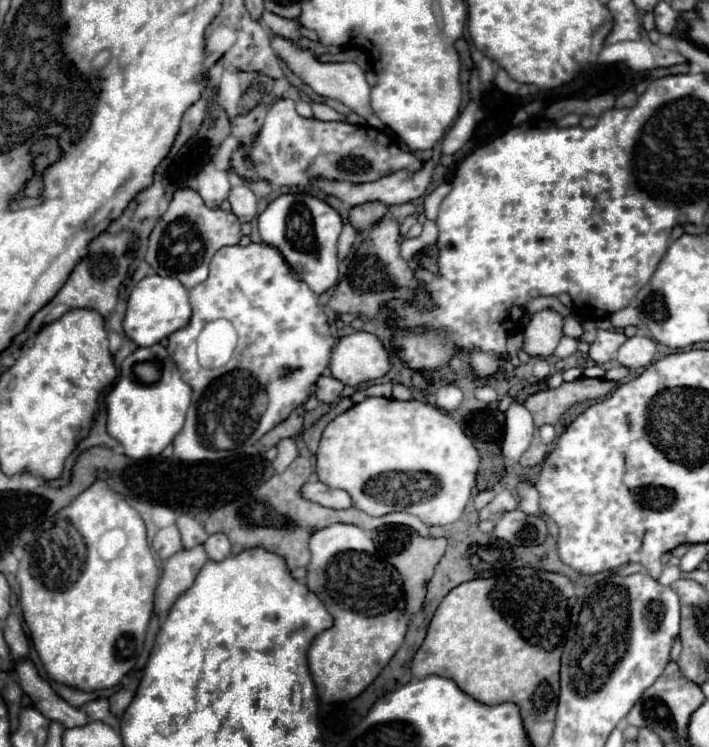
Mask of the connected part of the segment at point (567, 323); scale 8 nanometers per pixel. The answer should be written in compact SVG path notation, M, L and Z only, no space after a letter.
M574 315L564 317L564 335L572 337L572 339L580 339L584 335L584 329L582 329L582 325L578 323L578 319Z

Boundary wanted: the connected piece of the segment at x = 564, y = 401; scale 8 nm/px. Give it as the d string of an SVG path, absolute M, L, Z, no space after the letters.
M580 377L570 383L562 383L558 389L546 389L530 395L524 401L524 407L532 413L534 425L540 427L544 423L558 423L558 419L570 409L574 403L586 399L598 399L610 393L614 387L612 381L606 379L588 379Z

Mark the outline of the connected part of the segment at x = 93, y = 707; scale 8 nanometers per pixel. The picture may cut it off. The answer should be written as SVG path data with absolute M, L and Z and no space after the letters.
M98 699L98 701L92 701L84 707L86 715L90 721L104 721L106 725L110 725L112 729L118 731L118 725L120 725L120 719L116 719L110 711L108 711L108 699Z

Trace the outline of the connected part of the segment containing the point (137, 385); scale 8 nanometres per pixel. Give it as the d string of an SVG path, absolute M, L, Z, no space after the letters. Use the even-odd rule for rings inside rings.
M152 345L152 347L146 347L146 349L136 349L130 357L124 359L122 363L122 373L120 373L120 379L116 381L116 385L112 387L112 391L108 393L106 397L106 409L108 409L108 433L120 441L124 445L124 453L130 457L130 459L144 459L144 457L154 457L154 455L160 455L170 443L172 439L176 437L176 433L182 429L184 425L184 419L186 419L186 411L188 411L188 405L190 405L190 399L192 399L192 389L188 383L184 383L180 379L180 373L174 365L174 361L170 359L168 351L162 347L162 345ZM150 361L152 365L158 365L160 371L158 371L158 379L152 381L152 383L144 383L140 381L136 375L134 375L134 365L136 363L146 363Z

